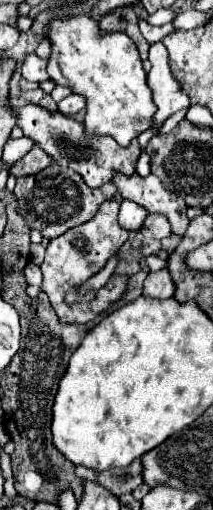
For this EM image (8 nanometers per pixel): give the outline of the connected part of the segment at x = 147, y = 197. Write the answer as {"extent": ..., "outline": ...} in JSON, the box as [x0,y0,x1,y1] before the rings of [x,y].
{"extent":[112,174,190,236],"outline":[[[114,174],[112,182],[122,194],[122,198],[144,206],[150,214],[160,212],[168,216],[172,224],[172,232],[178,236],[184,236],[190,222],[186,216],[186,204],[178,194],[166,190],[154,174],[146,178],[142,178],[140,174],[130,174],[130,176]]]}

